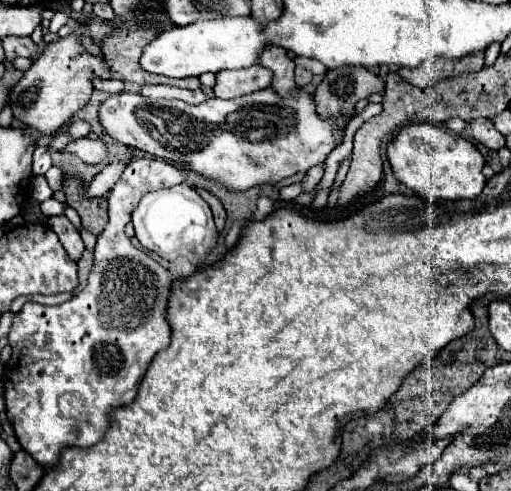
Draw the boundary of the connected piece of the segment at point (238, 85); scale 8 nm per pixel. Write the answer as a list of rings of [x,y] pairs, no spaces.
[[[249,68],[231,70],[225,74],[217,74],[217,82],[213,86],[215,96],[219,98],[237,98],[249,94]]]

